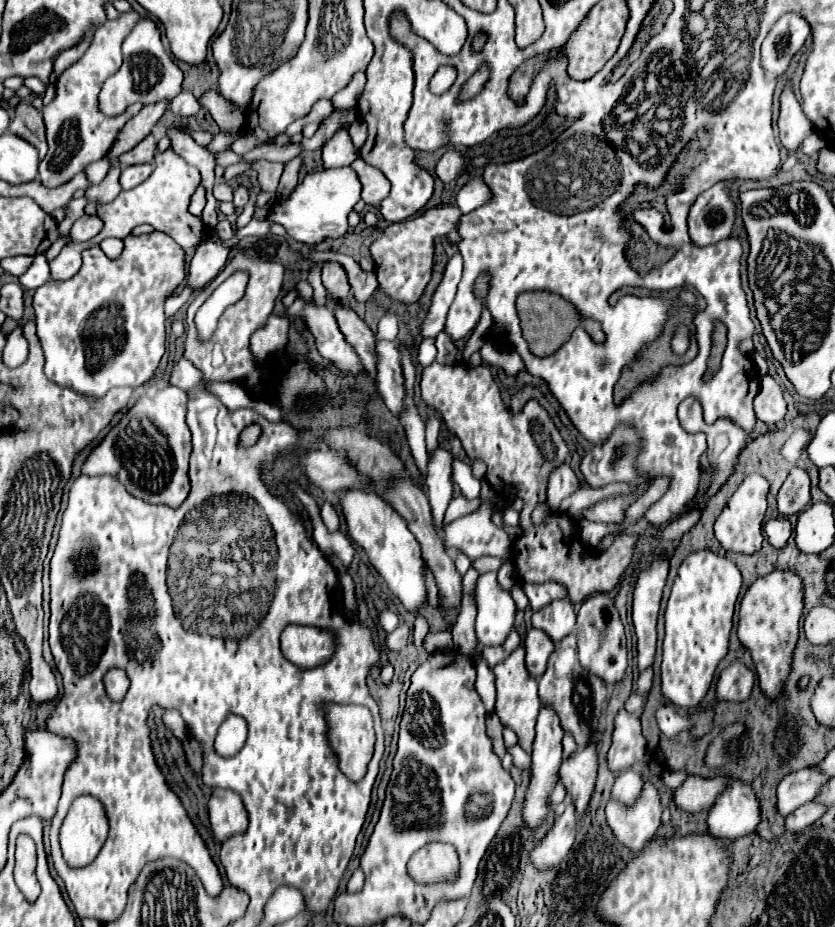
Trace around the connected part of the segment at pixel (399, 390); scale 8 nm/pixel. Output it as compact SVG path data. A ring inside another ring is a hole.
M376 342L378 352L378 392L388 406L388 410L400 418L404 410L404 398L406 398L406 386L404 386L404 374L400 364L400 352L396 348L396 342Z

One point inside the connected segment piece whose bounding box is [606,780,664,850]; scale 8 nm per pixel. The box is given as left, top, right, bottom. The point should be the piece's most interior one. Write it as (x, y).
(634, 826)

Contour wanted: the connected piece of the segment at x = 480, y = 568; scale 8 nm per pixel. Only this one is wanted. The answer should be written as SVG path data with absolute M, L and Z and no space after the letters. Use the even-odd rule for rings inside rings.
M482 556L474 560L471 564L479 574L484 574L489 571L498 571L504 560L493 556Z

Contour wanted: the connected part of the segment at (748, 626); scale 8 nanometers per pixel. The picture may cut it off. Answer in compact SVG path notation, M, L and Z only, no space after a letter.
M778 570L772 572L764 578L758 578L744 594L742 604L740 604L740 614L738 614L738 638L742 642L742 646L746 650L750 650L754 666L756 666L756 674L760 680L760 690L770 698L776 700L782 692L784 692L784 684L790 676L792 670L792 656L794 656L794 648L798 644L798 634L800 634L800 618L802 618L802 610L804 610L804 584L800 584L800 576L796 576L796 572L790 570Z

